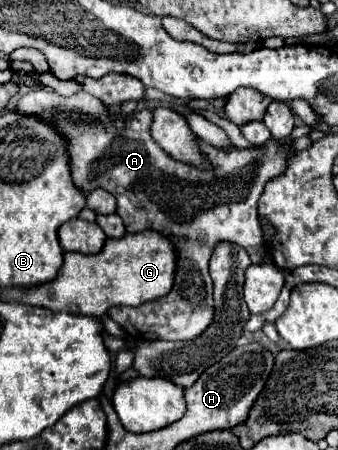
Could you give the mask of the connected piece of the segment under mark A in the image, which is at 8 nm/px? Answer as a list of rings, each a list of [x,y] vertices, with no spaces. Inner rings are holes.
[[[41,88],[41,90],[31,90],[31,92],[27,92],[27,94],[19,100],[17,110],[23,112],[23,114],[41,116],[41,118],[45,118],[47,122],[51,122],[59,132],[63,132],[63,136],[65,136],[67,142],[69,142],[71,174],[73,174],[75,186],[79,186],[79,190],[83,190],[83,194],[89,194],[93,188],[99,188],[99,186],[105,188],[105,190],[109,190],[109,192],[117,198],[117,214],[123,218],[127,232],[155,230],[155,232],[165,234],[165,236],[173,242],[173,248],[175,248],[175,252],[177,252],[177,270],[175,270],[175,284],[173,284],[171,292],[165,294],[165,296],[161,296],[161,298],[157,298],[157,300],[145,302],[145,304],[141,304],[141,306],[137,306],[137,308],[129,308],[129,306],[113,306],[113,308],[107,312],[107,314],[111,316],[111,320],[115,320],[115,322],[117,322],[131,338],[135,338],[135,340],[191,340],[191,338],[199,336],[201,332],[205,332],[205,328],[207,328],[207,326],[211,324],[211,320],[213,320],[213,282],[211,282],[211,276],[209,276],[209,258],[211,258],[211,254],[213,254],[213,250],[219,241],[229,240],[243,246],[247,250],[249,256],[251,256],[251,262],[253,262],[253,264],[263,264],[263,260],[265,260],[265,256],[267,256],[267,250],[265,250],[263,230],[261,230],[259,218],[257,218],[257,200],[259,200],[259,196],[263,194],[265,184],[267,184],[271,178],[277,178],[279,174],[283,174],[283,170],[287,168],[287,162],[295,156],[295,152],[293,152],[293,138],[287,138],[287,140],[283,140],[283,142],[271,138],[271,140],[267,140],[263,146],[257,146],[257,148],[237,148],[237,146],[233,146],[233,144],[227,146],[227,148],[217,148],[217,146],[213,146],[213,144],[209,144],[209,142],[197,138],[199,150],[203,150],[203,156],[205,156],[205,158],[209,160],[209,164],[211,164],[211,168],[199,170],[199,168],[195,168],[195,166],[191,166],[191,164],[175,162],[163,148],[157,146],[157,142],[151,138],[151,122],[153,122],[153,112],[151,112],[151,110],[141,110],[141,112],[135,112],[135,114],[127,116],[127,118],[125,118],[125,120],[127,120],[127,128],[125,128],[123,132],[119,132],[119,130],[115,130],[115,128],[111,126],[111,120],[109,120],[109,114],[107,114],[107,108],[103,106],[103,102],[97,100],[95,96],[87,94],[87,92],[79,92],[79,94],[75,94],[75,96],[65,98],[65,96],[57,96],[53,90],[43,90],[43,88]]]

